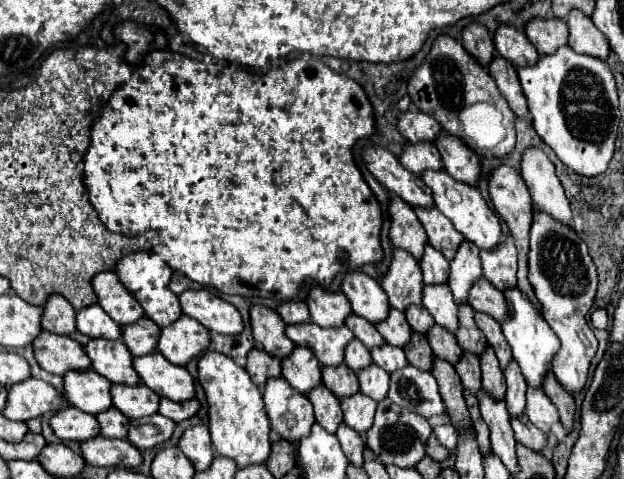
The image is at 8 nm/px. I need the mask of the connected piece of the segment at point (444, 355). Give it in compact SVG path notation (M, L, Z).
M437 323L427 331L427 341L433 349L433 353L449 363L457 363L461 357L461 347L453 333L449 333L445 327L439 327Z

